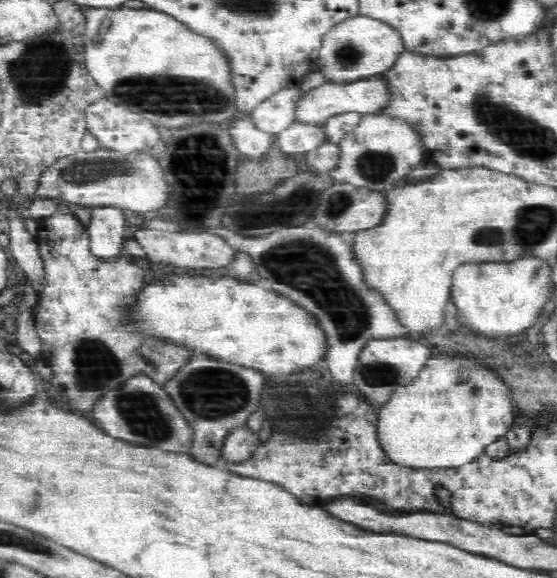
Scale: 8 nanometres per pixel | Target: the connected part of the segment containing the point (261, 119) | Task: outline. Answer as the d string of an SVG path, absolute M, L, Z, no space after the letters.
M288 87L275 92L250 114L259 130L277 136L296 125L296 110L304 100L304 90Z

